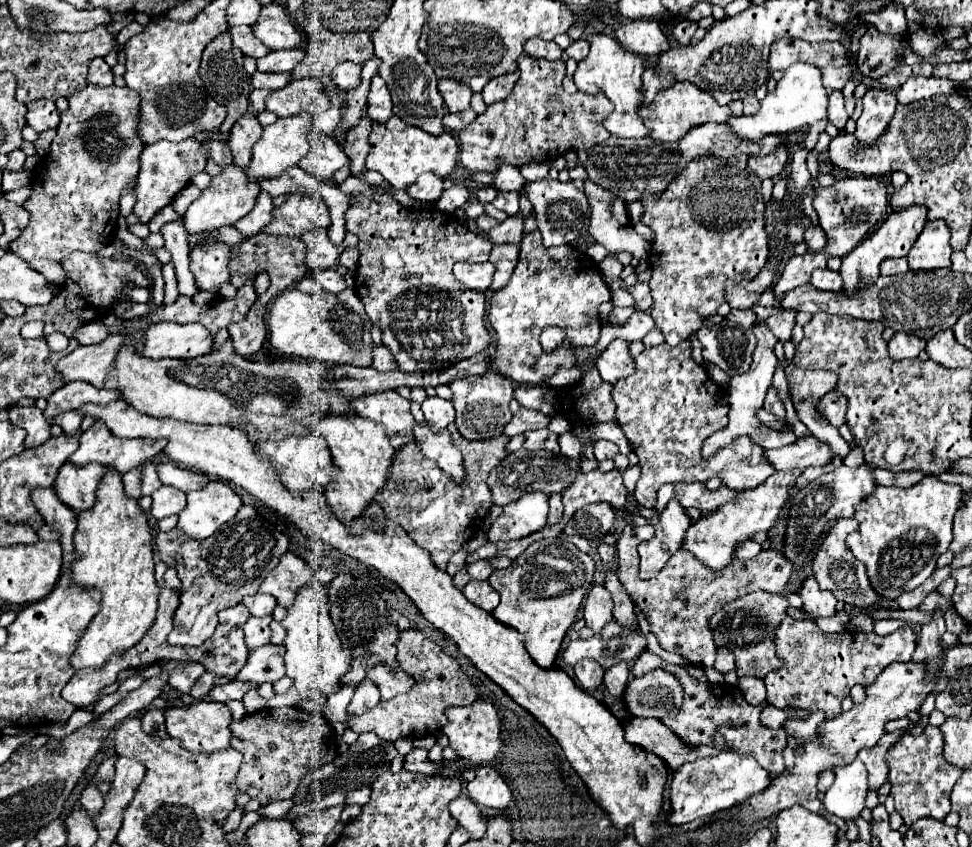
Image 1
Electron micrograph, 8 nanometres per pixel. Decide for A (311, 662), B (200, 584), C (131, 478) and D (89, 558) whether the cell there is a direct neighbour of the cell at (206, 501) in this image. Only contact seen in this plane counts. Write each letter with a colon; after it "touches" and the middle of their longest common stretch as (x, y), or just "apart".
A: apart
B: touches (210, 535)
C: apart
D: apart

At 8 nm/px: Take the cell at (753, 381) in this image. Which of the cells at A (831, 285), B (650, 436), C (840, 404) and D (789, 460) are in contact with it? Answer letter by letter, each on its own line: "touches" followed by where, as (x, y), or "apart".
A: apart
B: touches (719, 430)
C: apart
D: touches (781, 447)

